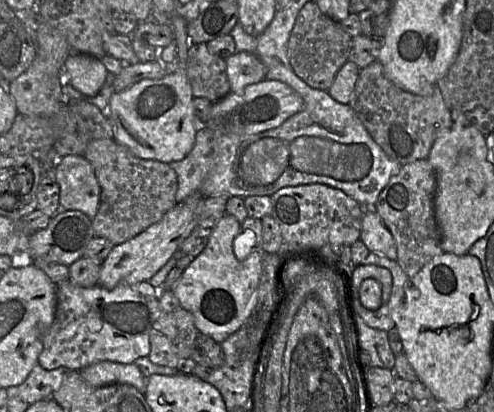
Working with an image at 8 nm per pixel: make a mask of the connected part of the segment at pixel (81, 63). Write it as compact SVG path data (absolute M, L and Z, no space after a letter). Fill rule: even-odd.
M71 53L63 65L63 75L80 93L95 96L106 83L108 71L97 57Z

